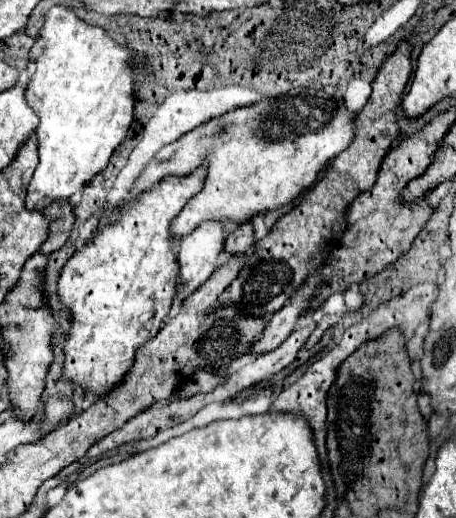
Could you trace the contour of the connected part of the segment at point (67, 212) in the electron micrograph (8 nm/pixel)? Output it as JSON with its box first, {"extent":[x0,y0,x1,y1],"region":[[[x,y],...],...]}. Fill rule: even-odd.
{"extent":[41,203,75,255],"region":[[[53,203],[43,209],[43,215],[51,221],[49,223],[49,237],[41,245],[41,253],[47,255],[47,253],[53,253],[65,245],[75,219],[73,219],[73,207],[69,203],[63,203],[63,205]]]}

